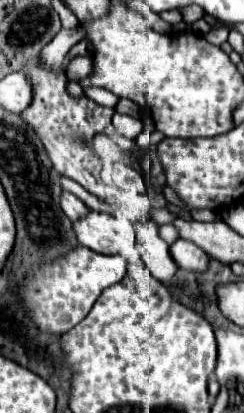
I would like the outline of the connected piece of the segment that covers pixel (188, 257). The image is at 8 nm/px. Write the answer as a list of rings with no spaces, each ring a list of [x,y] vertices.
[[[176,239],[170,247],[170,255],[176,261],[176,265],[182,269],[198,271],[198,273],[208,269],[208,255],[186,239]]]

